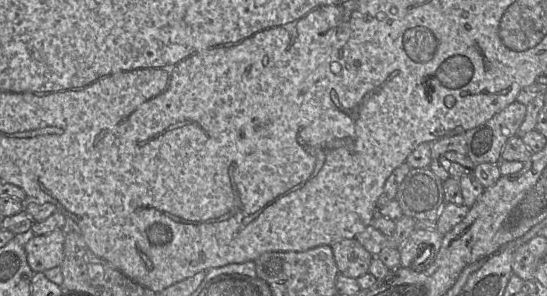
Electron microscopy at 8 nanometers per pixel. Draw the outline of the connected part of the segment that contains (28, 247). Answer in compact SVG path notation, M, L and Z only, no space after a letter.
M57 229L48 234L30 234L23 240L27 261L34 273L59 267L64 259L65 236Z

